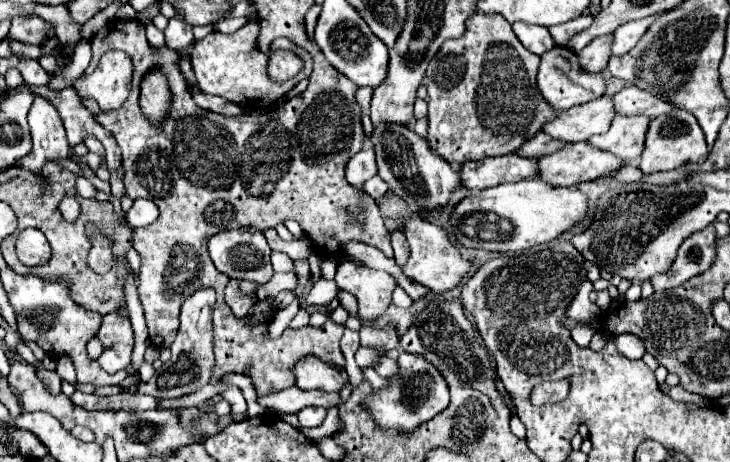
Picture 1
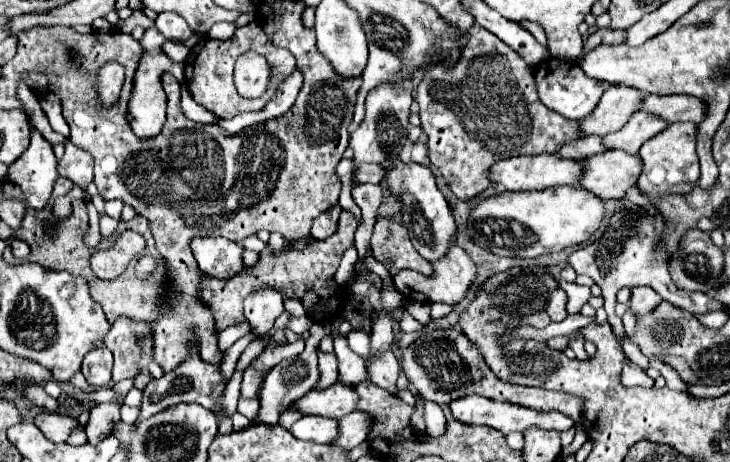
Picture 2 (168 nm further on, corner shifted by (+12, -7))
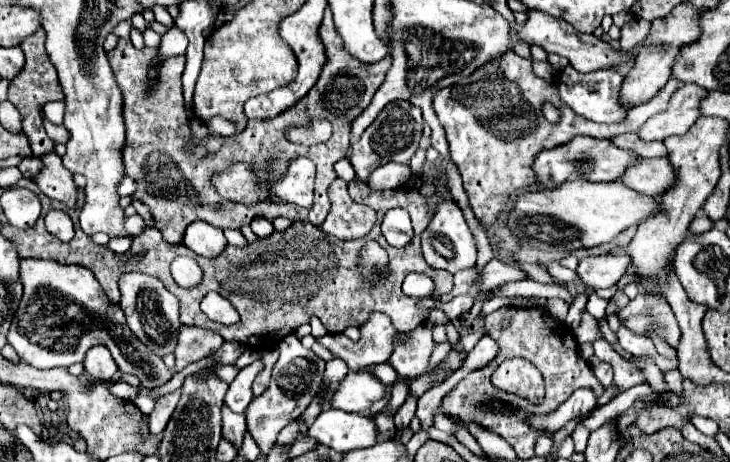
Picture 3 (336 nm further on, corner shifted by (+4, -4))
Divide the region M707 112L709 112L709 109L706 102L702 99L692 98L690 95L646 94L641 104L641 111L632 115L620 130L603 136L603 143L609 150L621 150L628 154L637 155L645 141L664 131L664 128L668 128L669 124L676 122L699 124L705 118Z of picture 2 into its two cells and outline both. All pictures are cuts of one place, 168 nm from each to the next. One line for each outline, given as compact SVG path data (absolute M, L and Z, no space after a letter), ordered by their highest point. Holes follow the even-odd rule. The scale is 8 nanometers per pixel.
M646 94L641 104L641 110L660 116L669 124L676 122L699 124L705 118L705 114L709 112L705 101L684 94Z
M637 111L620 130L603 136L603 143L609 150L621 150L628 154L639 154L640 148L655 135L658 135L669 123L665 119L648 111Z

